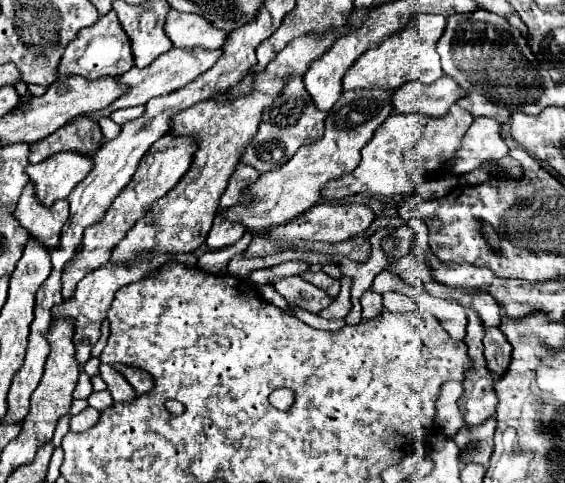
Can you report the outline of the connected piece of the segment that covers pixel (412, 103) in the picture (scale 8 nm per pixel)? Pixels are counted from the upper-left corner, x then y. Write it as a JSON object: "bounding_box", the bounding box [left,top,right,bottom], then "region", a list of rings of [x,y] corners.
{"bounding_box":[392,76,464,118],"region":[[[442,76],[432,84],[422,84],[420,80],[412,80],[402,84],[392,94],[392,108],[396,114],[420,112],[428,118],[440,118],[462,96],[464,90],[450,76]]]}

